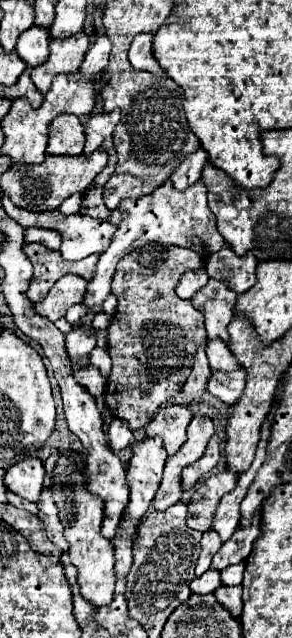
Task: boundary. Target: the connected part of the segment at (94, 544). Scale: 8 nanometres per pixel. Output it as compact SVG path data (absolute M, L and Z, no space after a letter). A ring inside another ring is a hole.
M60 459L56 469L54 469L54 477L52 477L52 495L54 501L60 509L60 521L64 525L64 535L66 541L70 543L70 561L76 567L78 575L78 585L80 585L80 593L82 597L94 607L104 607L110 605L112 597L114 597L114 547L112 543L102 537L100 533L100 525L102 525L102 501L94 495L90 495L90 491L86 489L86 475L82 475L78 471L78 467L70 461L70 459Z

